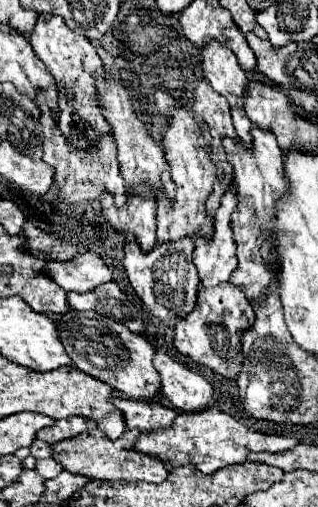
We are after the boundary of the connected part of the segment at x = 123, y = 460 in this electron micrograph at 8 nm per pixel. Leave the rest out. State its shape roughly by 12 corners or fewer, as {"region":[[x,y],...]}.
{"region":[[140,430],[60,440],[54,458],[90,480],[164,482],[168,464],[136,452]]}

